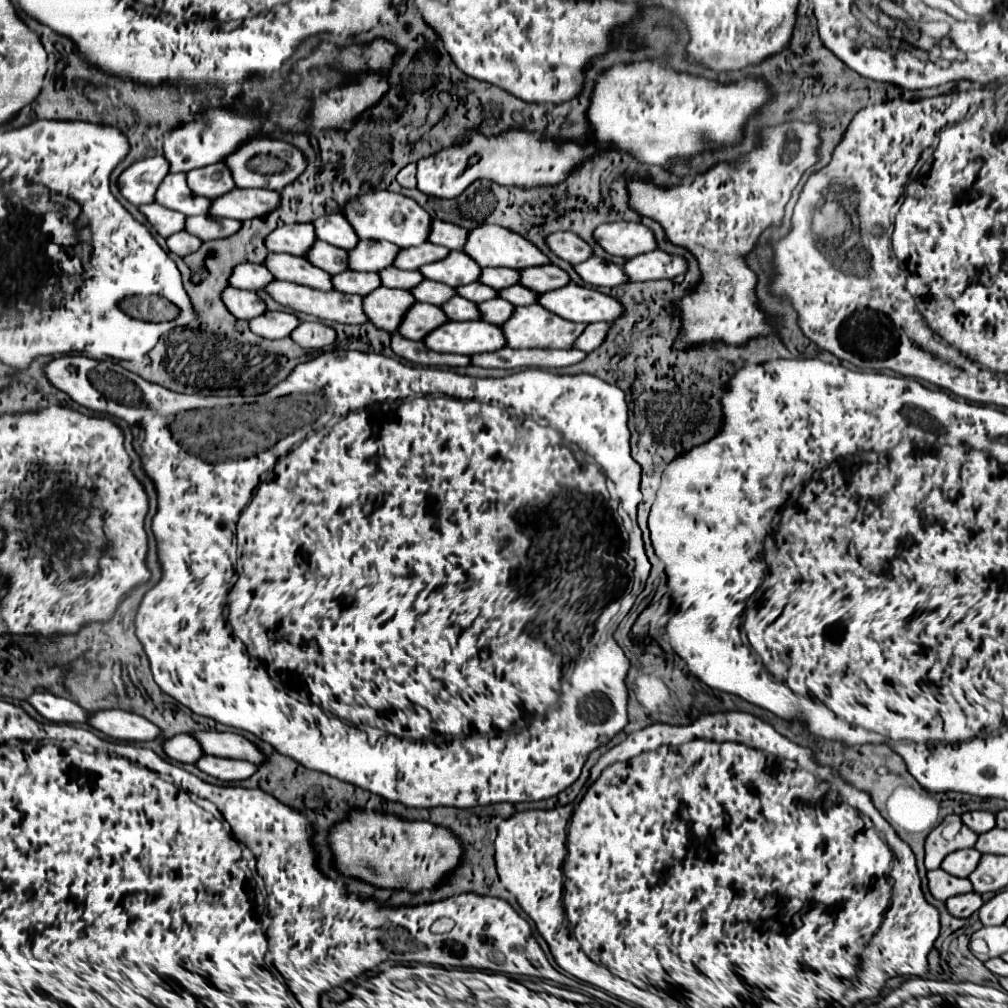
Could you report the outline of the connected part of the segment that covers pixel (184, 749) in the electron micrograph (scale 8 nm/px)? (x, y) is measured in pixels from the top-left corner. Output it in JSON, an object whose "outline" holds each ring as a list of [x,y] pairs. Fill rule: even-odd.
{"outline":[[[178,734],[162,744],[162,750],[168,758],[182,762],[182,764],[194,764],[202,756],[202,748],[190,734]]]}

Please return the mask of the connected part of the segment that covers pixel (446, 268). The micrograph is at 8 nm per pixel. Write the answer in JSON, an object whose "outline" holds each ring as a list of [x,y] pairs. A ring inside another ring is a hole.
{"outline":[[[452,250],[446,258],[442,258],[442,262],[430,262],[426,266],[422,266],[418,270],[426,280],[434,280],[434,282],[442,282],[446,286],[462,286],[462,284],[470,284],[478,280],[480,268],[478,264],[468,258],[466,254]]]}

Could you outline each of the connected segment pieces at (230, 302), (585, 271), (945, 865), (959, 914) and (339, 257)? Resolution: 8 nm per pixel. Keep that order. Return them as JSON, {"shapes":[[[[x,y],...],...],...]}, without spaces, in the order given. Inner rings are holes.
{"shapes":[[[[228,286],[222,292],[222,302],[228,308],[228,312],[238,320],[252,320],[258,314],[266,312],[264,302],[256,296],[256,292],[250,292],[250,290],[238,290]]],[[[592,256],[580,264],[572,266],[576,274],[590,286],[618,286],[626,282],[626,274],[622,274],[622,268],[610,262],[604,262],[598,256]]],[[[974,848],[958,850],[958,852],[952,852],[942,862],[942,870],[946,870],[952,876],[958,876],[958,878],[968,878],[974,872],[974,868],[978,866],[978,860],[980,860],[978,850],[974,850]]],[[[974,892],[970,894],[960,894],[960,896],[952,896],[946,900],[948,912],[956,918],[968,918],[972,916],[980,906],[982,906],[982,898]]],[[[322,240],[314,242],[314,246],[306,252],[306,260],[332,276],[346,270],[346,250],[330,246],[328,242]]]]}

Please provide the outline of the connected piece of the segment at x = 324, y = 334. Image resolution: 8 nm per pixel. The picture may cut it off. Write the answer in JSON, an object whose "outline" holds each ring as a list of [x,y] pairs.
{"outline":[[[302,322],[296,330],[292,330],[290,338],[300,348],[322,348],[336,340],[336,332],[322,322]]]}

